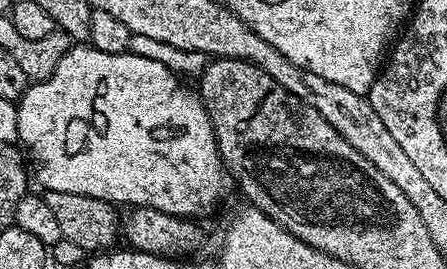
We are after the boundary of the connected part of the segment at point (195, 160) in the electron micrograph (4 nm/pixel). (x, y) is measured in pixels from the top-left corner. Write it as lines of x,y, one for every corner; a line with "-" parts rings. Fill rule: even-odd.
73,44
73,45
70,45
70,47
69,47
69,50
68,50
68,51
67,51
67,53
66,53
66,54
65,54
65,55
64,55
64,56
63,56
63,60
59,60
59,64
55,64
55,68
54,68
54,69
53,69
53,71
52,71
52,72
51,72
51,76
47,76
47,77
46,77
46,78
43,78
43,79
40,79
40,80
37,80
37,81
34,81
34,82
33,82
33,83
32,83
32,84
30,84
30,86
29,86
29,87
28,87
28,88
27,88
27,89
26,89
26,90
25,90
25,95
24,95
24,96
22,96
22,98
21,98
21,100
20,100
20,102
18,102
18,103
17,103
17,112
18,112
18,114
19,114
19,132
18,132
18,133
17,133
17,136
18,136
18,139
19,139
19,142
20,142
20,145
21,145
21,146
22,146
22,147
24,147
24,149
25,149
25,150
26,150
26,151
27,151
27,154
28,154
28,150
27,150
27,149
29,149
29,154
30,154
30,155
29,155
29,154
28,154
28,157
29,157
29,158
30,158
30,159
31,159
31,162
32,162
32,158
31,158
31,157
33,157
33,162
34,162
34,164
35,164
35,165
37,165
37,174
36,174
36,170
35,170
35,178
36,178
36,181
37,181
37,178
38,178
38,180
39,180
39,181
41,181
41,182
42,182
42,184
43,184
43,185
42,185
42,187
44,187
44,189
45,189
45,190
54,190
54,191
55,191
55,192
75,192
75,193
76,193
76,194
78,194
78,195
79,195
79,196
91,196
91,197
92,197
92,198
98,198
98,199
99,199
99,200
103,200
103,201
104,201
104,202
112,202
112,203
114,203
114,204
116,204
116,205
117,205
117,206
118,206
118,207
121,207
121,208
132,208
132,207
135,207
135,206
150,206
150,207
151,207
151,208
155,208
155,209
156,209
156,210
158,210
158,211
159,211
159,212
167,212
167,213
168,213
168,214
173,214
173,215
175,215
175,217
176,217
176,218
188,218
188,219
190,219
190,220
197,220
197,219
200,219
200,217
199,217
199,216
200,216
200,214
209,214
209,213
211,213
211,212
212,212
212,210
213,210
213,209
215,209
215,208
216,208
216,206
217,206
217,201
219,201
219,200
220,200
220,198
221,198
221,185
223,185
223,184
224,184
224,182
227,182
227,171
226,171
226,169
225,169
225,167
224,167
224,165
223,165
223,163
222,163
222,161
221,161
221,153
220,153
220,152
219,152
219,148
218,148
218,147
217,147
217,141
216,141
216,140
215,140
215,132
214,132
214,131
213,131
213,125
212,125
212,124
211,124
211,120
210,120
210,119
209,119
209,117
208,117
208,116
207,116
207,110
206,110
206,108
205,108
205,105
203,105
203,104
202,104
202,103
201,103
201,95
200,95
200,93
198,93
198,91
197,91
197,90
196,90
196,89
194,89
194,87
193,87
193,90
192,90
192,88
191,88
191,87
189,87
189,86
181,86
181,82
182,82
182,79
181,79
181,78
180,78
180,77
178,77
178,75
176,75
176,74
174,74
174,72
173,72
173,70
172,70
172,69
171,69
171,68
163,68
163,64
159,64
159,63
158,63
158,62
156,62
156,61
155,61
155,60
147,60
147,56
139,56
139,55
138,55
138,54
131,54
131,53
128,53
128,52
126,52
126,53
123,53
123,54
112,54
112,53
111,53
111,52
99,52
99,51
98,51
98,50
96,50
96,49
95,49
95,47
93,47
93,46
91,46
91,45
88,45
88,44

